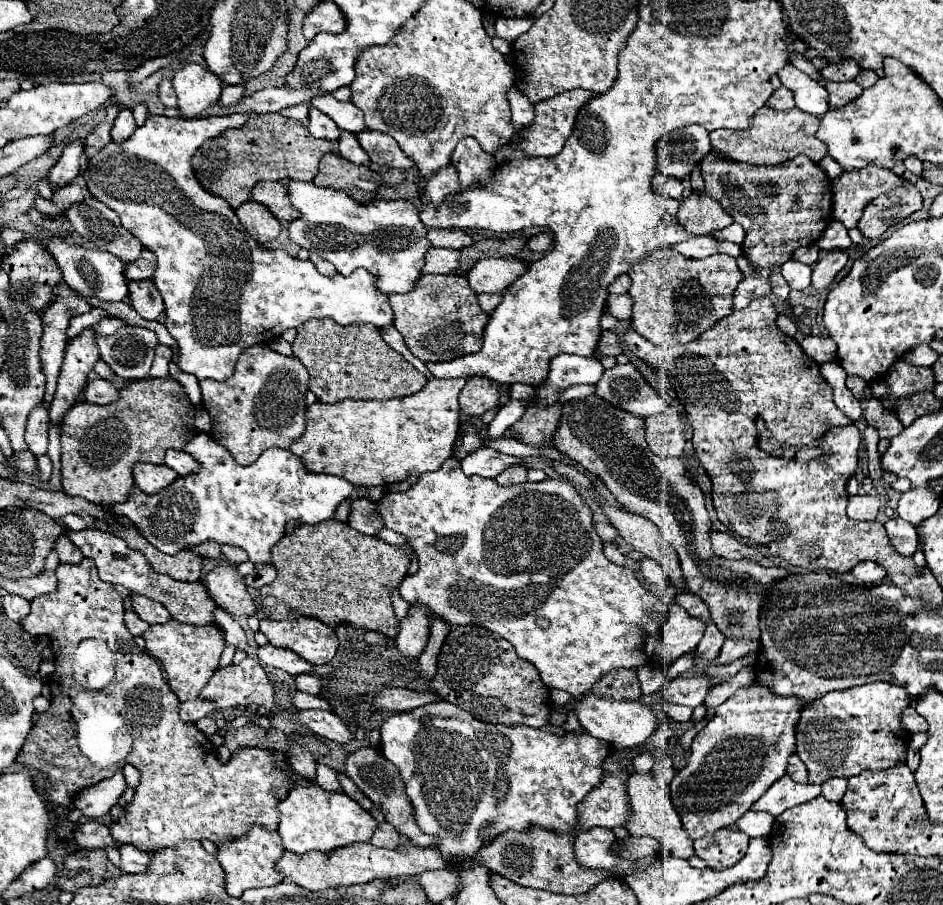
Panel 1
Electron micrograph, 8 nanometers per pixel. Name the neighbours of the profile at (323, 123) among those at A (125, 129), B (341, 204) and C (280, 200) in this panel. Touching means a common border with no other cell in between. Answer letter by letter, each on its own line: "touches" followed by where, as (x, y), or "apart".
A: apart
B: apart
C: apart

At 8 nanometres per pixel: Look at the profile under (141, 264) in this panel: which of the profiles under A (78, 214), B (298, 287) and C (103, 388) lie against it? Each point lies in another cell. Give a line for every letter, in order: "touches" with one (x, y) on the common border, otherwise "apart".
A: touches (137, 258)
B: touches (156, 260)
C: apart

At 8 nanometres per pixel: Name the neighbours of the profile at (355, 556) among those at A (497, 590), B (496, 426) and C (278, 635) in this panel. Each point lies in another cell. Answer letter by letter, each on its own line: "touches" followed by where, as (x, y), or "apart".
A: touches (401, 582)
B: apart
C: touches (318, 620)

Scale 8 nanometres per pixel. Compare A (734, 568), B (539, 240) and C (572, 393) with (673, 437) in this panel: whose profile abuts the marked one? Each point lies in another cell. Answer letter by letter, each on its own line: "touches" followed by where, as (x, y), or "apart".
A: touches (651, 448)
B: apart
C: apart

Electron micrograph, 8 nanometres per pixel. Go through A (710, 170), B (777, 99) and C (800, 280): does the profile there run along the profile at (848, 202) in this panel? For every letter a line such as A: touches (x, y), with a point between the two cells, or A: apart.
A: touches (832, 199)
B: apart
C: apart

